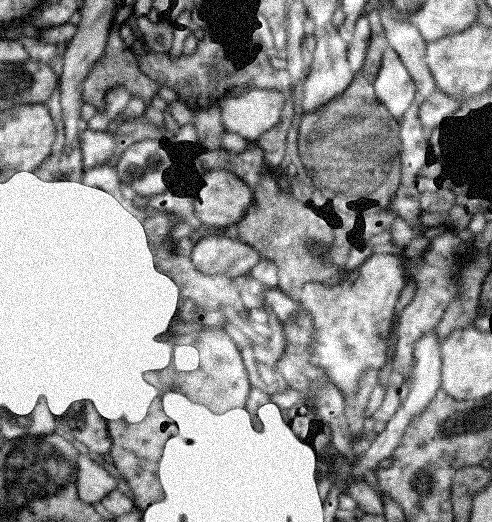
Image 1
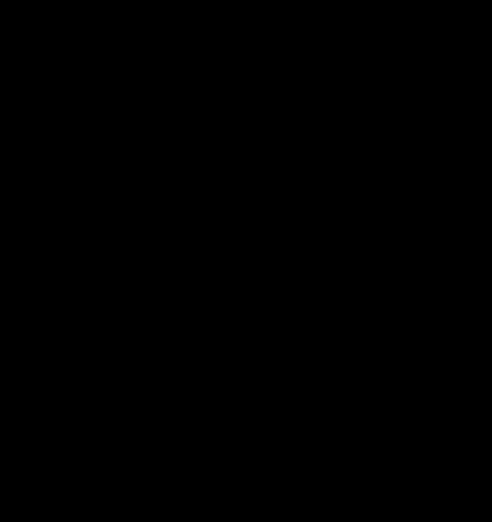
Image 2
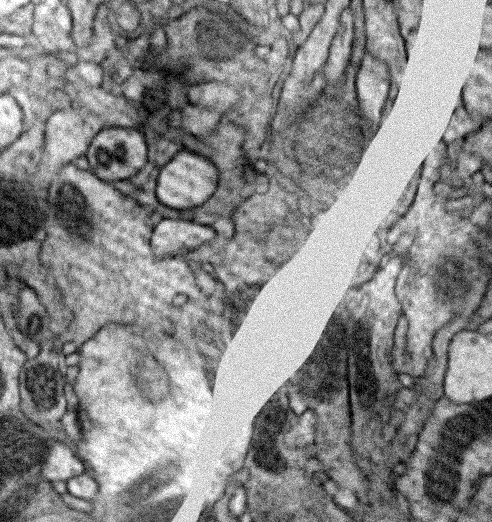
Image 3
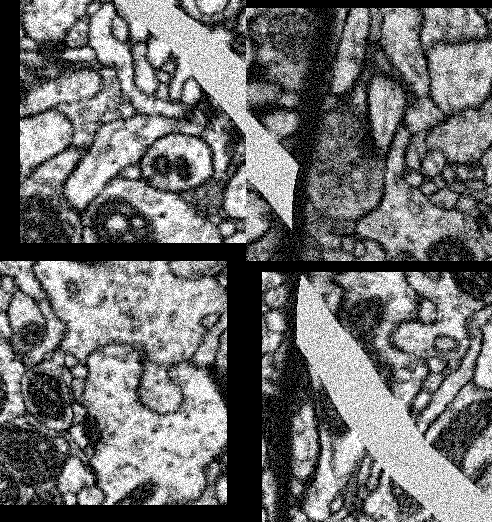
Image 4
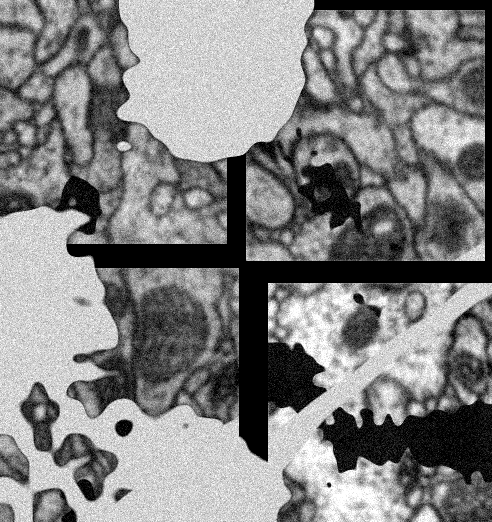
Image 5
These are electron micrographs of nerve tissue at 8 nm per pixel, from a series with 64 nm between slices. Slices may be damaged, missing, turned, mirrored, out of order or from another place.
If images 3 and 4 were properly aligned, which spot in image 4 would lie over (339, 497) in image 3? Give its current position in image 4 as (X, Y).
(314, 512)

